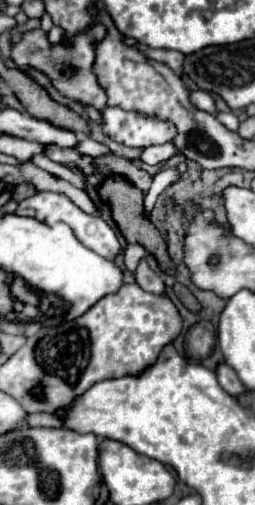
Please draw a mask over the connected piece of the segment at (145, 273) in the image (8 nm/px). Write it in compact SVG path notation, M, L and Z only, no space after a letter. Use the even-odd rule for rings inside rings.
M142 258L138 268L136 268L136 282L146 290L146 292L152 292L152 294L158 294L158 296L164 296L166 294L166 286L162 282L162 278L148 266L148 262Z

